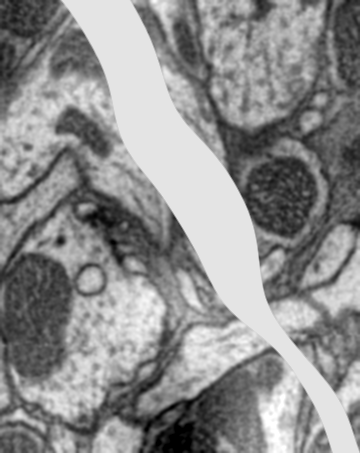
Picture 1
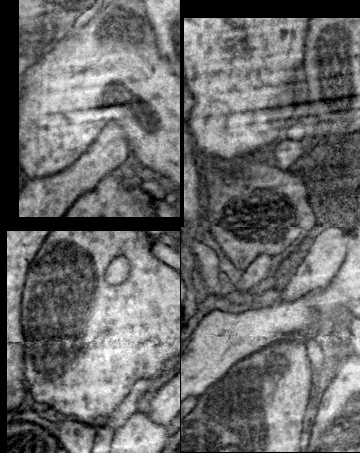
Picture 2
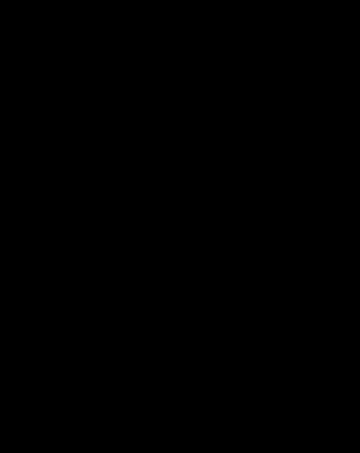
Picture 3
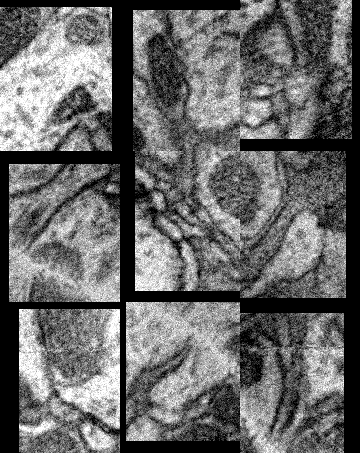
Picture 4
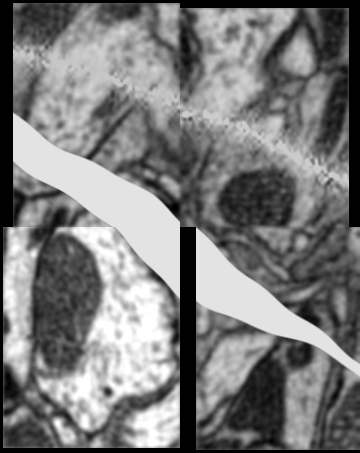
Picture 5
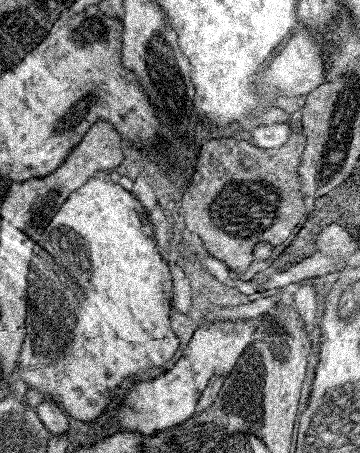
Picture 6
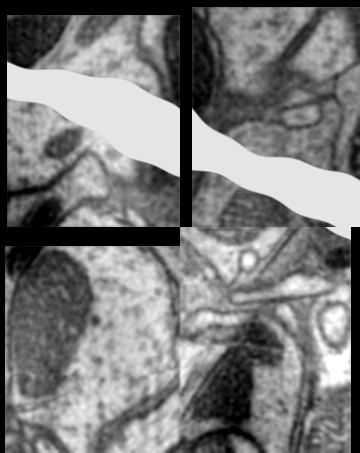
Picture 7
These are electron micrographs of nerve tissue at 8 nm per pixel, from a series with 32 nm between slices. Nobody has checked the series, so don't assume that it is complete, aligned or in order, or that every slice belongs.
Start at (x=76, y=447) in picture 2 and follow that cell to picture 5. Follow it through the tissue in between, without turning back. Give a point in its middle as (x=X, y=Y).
(x=68, y=438)

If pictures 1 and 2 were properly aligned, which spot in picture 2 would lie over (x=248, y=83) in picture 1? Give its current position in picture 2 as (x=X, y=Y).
(x=229, y=113)

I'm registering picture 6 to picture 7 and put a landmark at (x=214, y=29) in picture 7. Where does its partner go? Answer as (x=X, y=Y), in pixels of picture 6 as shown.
(x=185, y=50)

